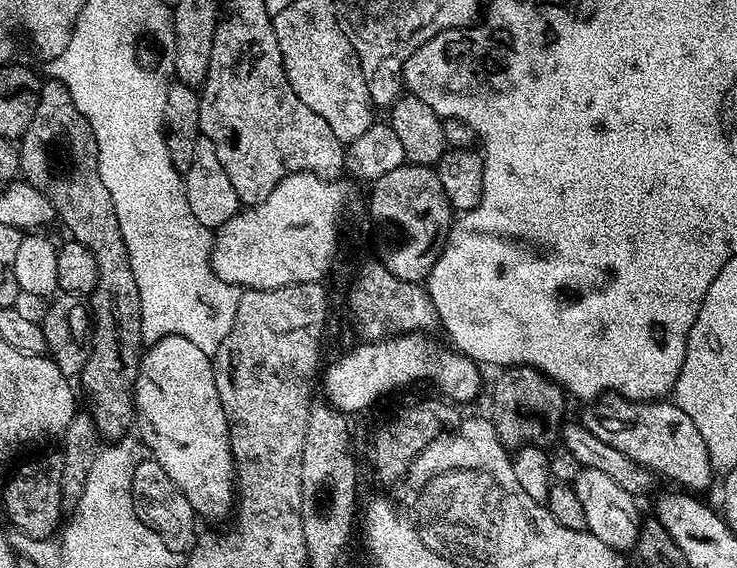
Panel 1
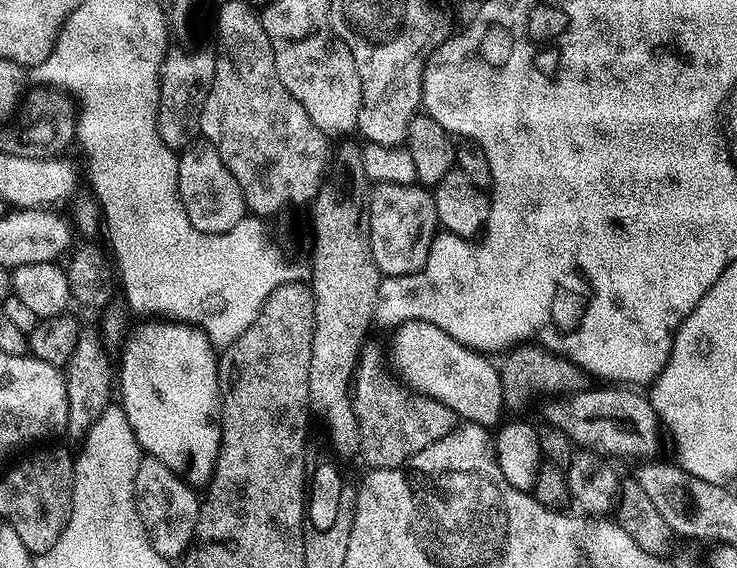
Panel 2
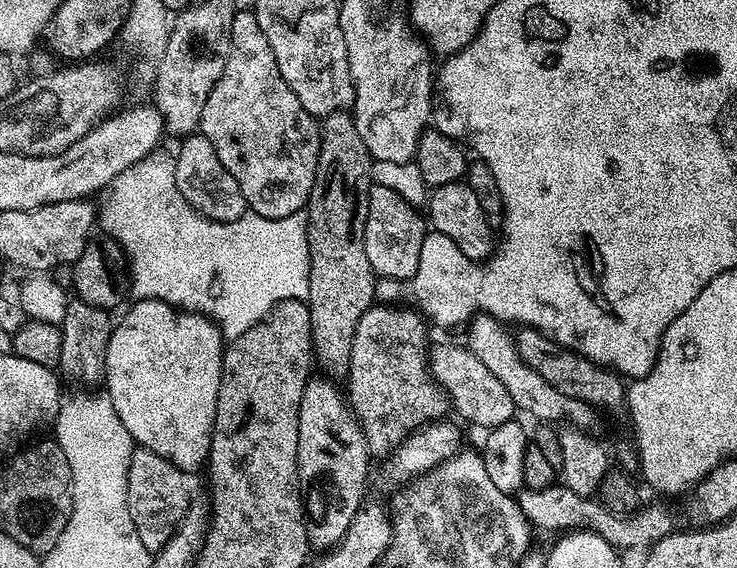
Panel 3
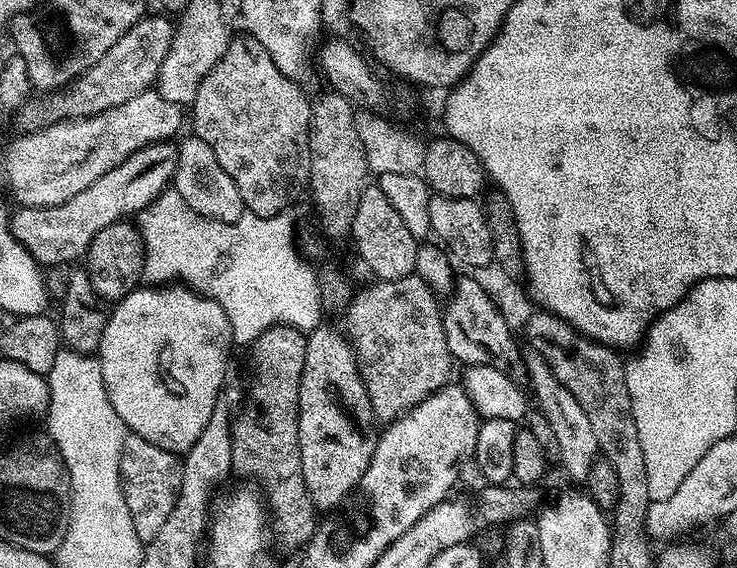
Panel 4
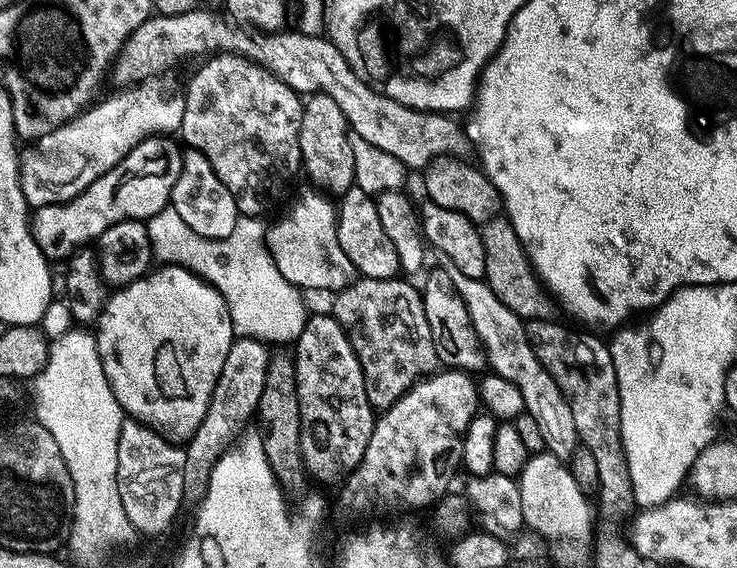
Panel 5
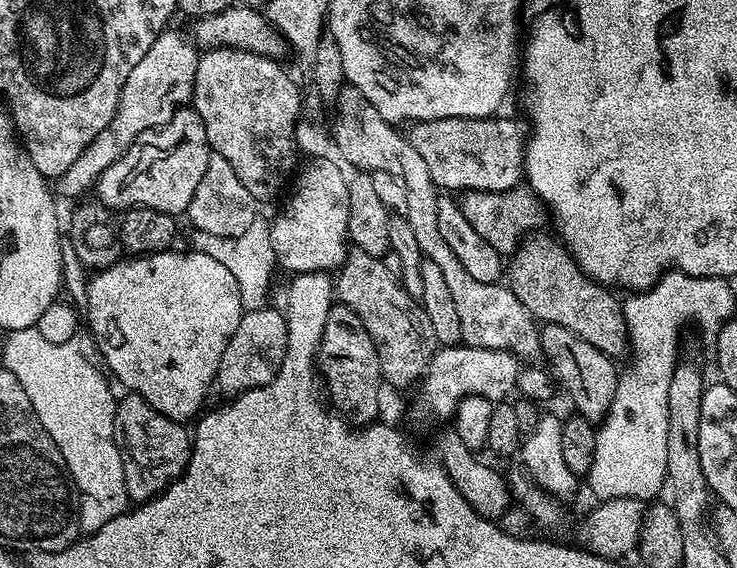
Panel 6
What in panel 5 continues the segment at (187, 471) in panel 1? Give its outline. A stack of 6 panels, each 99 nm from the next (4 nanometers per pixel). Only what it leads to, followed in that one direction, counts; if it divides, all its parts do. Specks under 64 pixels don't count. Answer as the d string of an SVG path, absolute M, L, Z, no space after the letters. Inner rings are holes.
M179 264L156 266L149 270L145 276L140 276L137 280L131 280L128 284L117 287L108 296L104 308L100 312L99 320L95 321L94 328L96 349L100 355L102 370L114 390L114 398L118 398L118 402L125 413L141 423L149 424L153 430L161 432L173 442L189 441L206 416L207 407L210 406L211 395L214 394L215 383L218 382L219 374L222 373L222 366L225 365L226 356L230 353L230 348L234 341L230 310L228 309L228 304L224 301L223 294L220 293L215 285L193 271L191 267Z

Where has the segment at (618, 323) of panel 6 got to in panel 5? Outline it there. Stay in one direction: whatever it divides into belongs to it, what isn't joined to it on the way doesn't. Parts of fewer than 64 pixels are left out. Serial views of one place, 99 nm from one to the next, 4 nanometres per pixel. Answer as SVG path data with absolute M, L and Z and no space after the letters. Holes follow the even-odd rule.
M502 216L487 221L481 227L481 236L486 250L485 281L499 295L502 302L505 302L510 310L514 310L526 322L551 319L554 314L552 313L553 295L543 286L532 267L524 242L518 236L511 221Z

